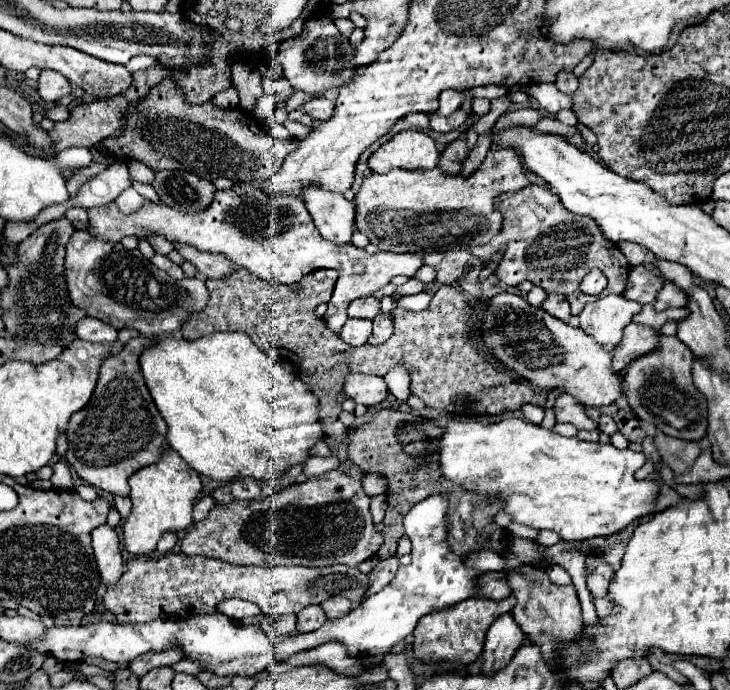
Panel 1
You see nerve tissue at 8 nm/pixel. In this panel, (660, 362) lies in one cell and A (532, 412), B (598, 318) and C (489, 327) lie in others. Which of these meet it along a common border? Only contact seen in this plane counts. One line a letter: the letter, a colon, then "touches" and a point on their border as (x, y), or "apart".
A: apart
B: apart
C: touches (621, 383)

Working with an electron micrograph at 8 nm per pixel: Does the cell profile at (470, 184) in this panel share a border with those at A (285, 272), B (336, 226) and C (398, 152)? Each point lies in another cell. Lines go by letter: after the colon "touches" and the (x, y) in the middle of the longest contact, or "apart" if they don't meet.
A: touches (400, 252)
B: touches (355, 215)
C: touches (405, 168)

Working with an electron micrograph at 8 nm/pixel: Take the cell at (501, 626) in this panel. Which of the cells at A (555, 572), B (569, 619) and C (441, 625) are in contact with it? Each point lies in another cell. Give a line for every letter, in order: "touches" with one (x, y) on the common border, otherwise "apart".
A: apart
B: touches (517, 624)
C: touches (488, 629)

